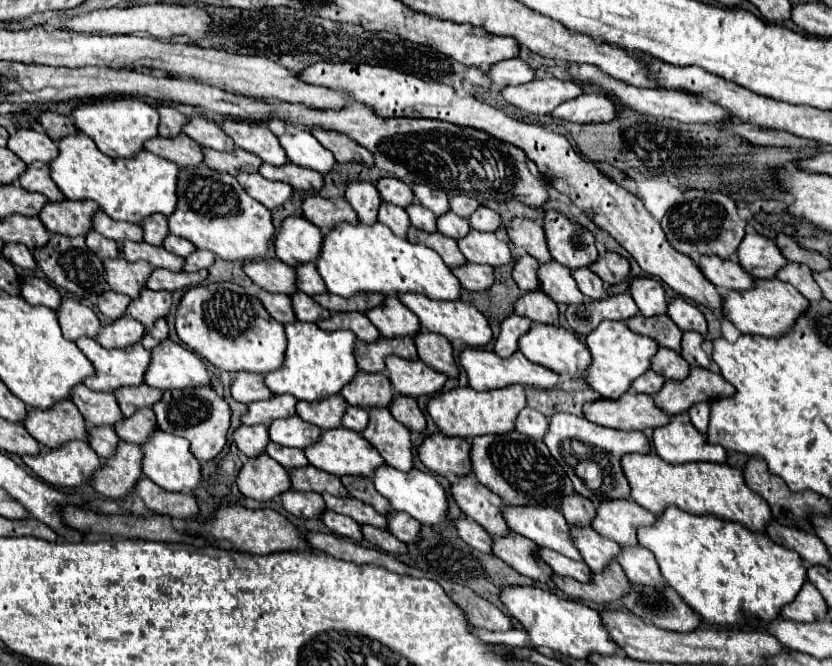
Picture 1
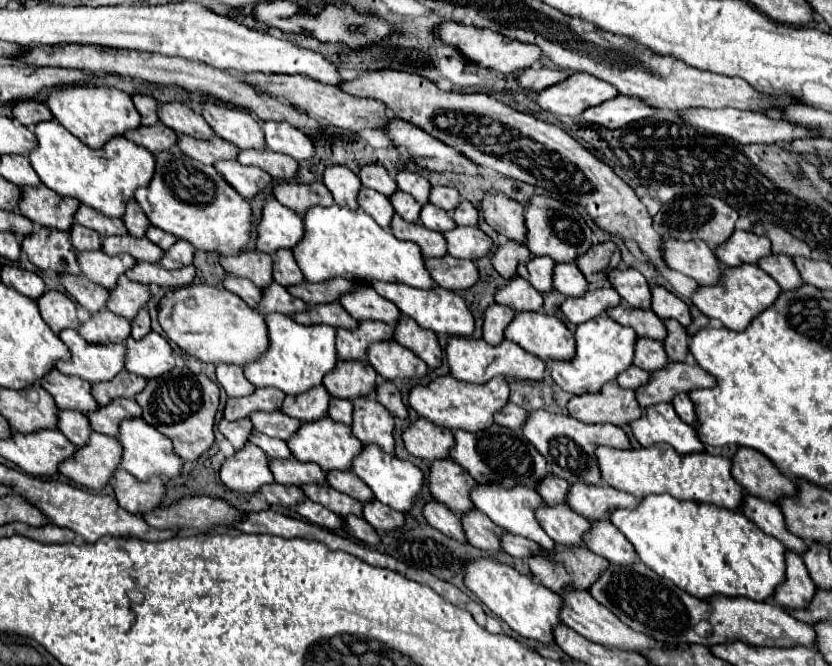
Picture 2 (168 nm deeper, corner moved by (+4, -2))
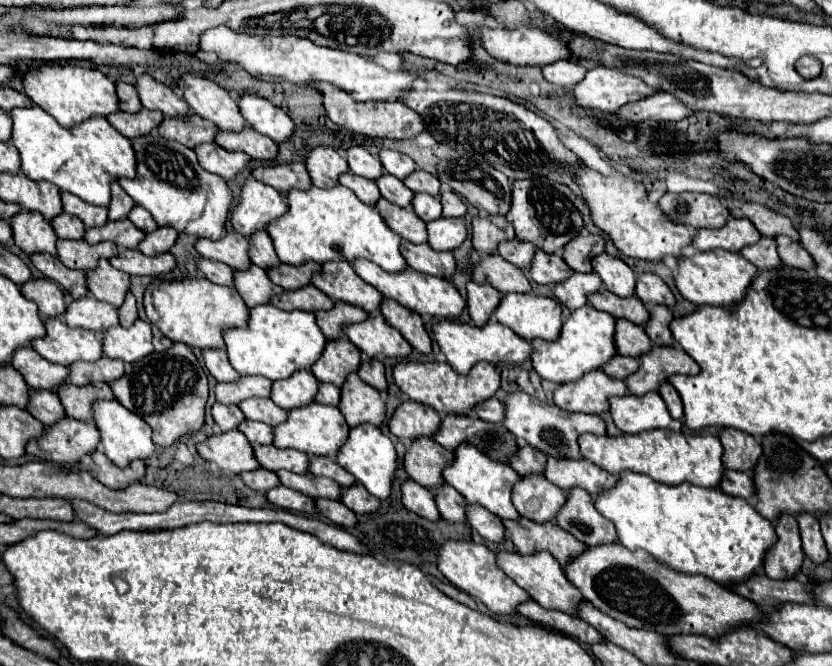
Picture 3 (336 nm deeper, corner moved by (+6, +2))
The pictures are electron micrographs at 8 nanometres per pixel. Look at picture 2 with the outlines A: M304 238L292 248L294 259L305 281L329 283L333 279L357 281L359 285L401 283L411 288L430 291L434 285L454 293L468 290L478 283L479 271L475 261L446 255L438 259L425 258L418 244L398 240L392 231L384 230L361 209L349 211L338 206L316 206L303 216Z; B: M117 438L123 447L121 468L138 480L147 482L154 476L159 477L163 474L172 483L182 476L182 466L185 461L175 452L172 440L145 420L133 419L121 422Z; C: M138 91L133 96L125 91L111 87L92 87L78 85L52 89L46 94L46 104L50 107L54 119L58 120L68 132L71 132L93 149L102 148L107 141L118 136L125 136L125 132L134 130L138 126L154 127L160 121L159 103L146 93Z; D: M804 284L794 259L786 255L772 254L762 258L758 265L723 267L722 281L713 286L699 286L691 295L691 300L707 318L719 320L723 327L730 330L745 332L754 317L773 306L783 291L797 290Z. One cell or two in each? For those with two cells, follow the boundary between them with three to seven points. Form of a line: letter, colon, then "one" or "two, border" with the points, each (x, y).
A: two, border (425, 258), (427, 271), (432, 276), (435, 284)
B: one
C: two, border (131, 96), (141, 116), (142, 124)
D: two, border (757, 266), (761, 267), (783, 290)

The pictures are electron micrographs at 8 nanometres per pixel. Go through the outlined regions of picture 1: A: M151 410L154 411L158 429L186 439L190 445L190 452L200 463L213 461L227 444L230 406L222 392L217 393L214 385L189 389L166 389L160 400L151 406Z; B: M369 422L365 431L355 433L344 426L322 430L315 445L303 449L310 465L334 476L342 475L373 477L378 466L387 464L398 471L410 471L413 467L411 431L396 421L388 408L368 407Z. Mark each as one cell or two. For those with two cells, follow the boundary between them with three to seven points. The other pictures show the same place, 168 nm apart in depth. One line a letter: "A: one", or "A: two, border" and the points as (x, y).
A: one
B: two, border (362, 433), (361, 435), (385, 462)

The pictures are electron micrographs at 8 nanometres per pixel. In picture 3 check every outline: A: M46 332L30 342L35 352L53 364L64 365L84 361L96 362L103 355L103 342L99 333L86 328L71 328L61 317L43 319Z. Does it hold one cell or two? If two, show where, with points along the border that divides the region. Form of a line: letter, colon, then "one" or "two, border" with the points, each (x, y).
A: one

